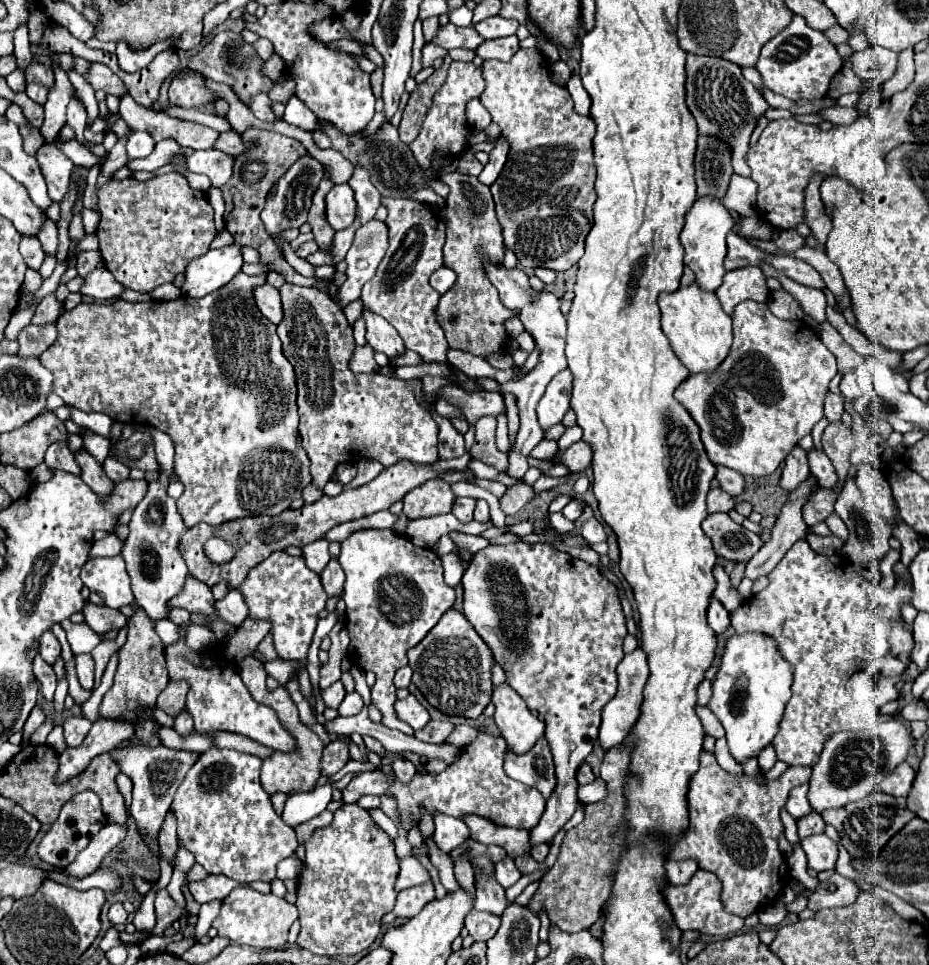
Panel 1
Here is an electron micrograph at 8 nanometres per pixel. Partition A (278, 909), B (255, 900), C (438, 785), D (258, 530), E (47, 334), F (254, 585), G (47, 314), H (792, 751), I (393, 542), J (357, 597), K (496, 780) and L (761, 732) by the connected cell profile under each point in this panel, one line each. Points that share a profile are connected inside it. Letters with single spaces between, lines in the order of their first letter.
A B
C K
D
E
F
G
H
I J
L

